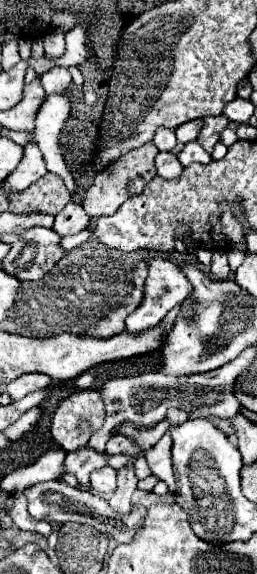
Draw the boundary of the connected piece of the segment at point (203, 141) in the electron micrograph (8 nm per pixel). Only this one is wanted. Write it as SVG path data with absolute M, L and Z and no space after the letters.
M224 115L220 117L206 117L204 119L204 125L202 125L202 131L200 131L200 137L196 139L200 143L200 147L210 153L214 149L214 145L218 143L220 139L220 131L224 131L228 125L228 119Z

